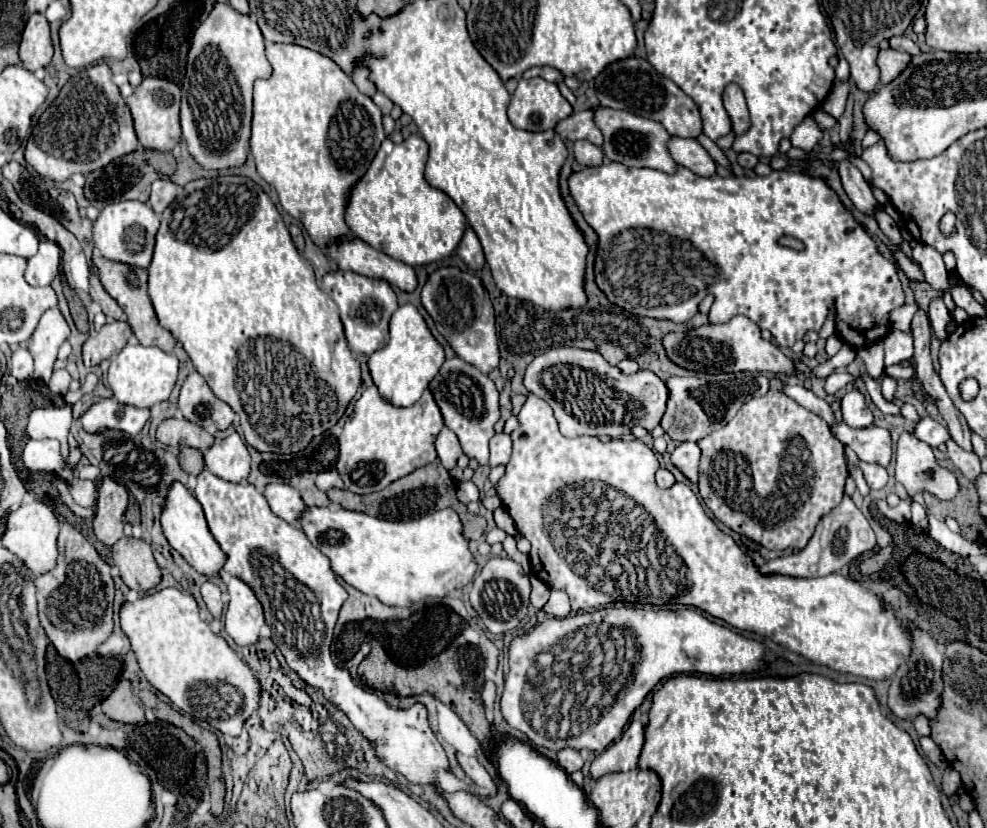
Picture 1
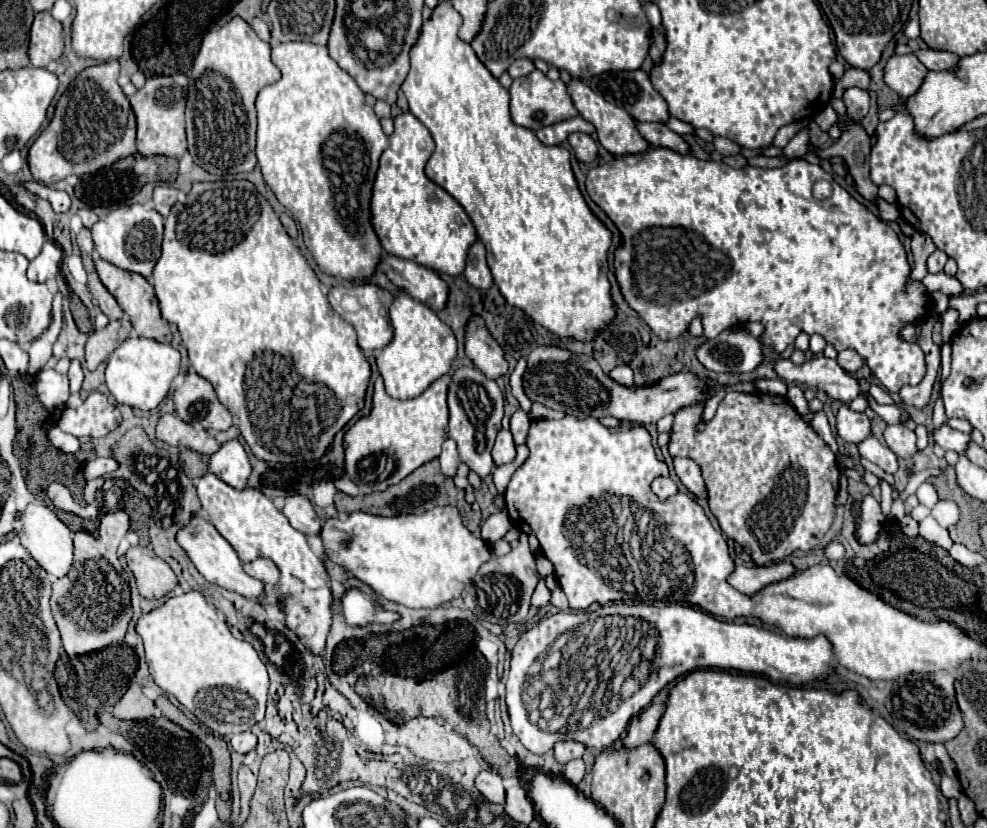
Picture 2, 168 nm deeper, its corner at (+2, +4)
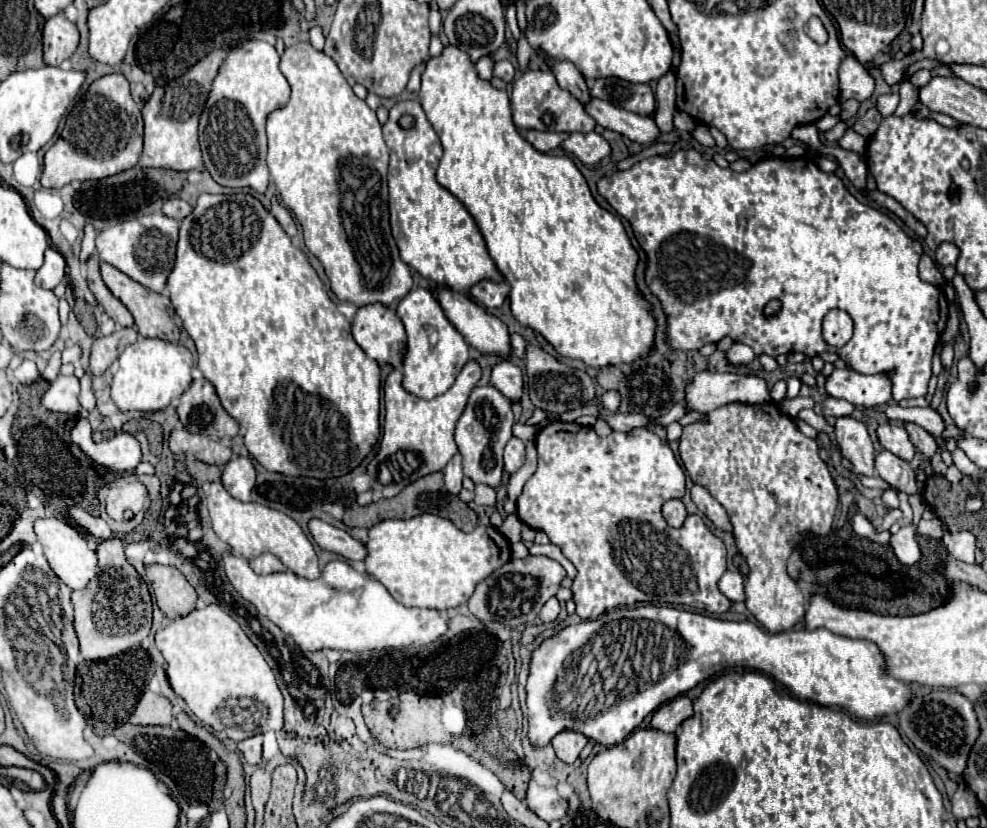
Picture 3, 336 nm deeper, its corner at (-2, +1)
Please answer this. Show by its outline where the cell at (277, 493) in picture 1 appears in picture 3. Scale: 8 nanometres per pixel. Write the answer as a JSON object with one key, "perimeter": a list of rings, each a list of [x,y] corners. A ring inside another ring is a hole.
{"perimeter":[[[311,519],[309,531],[311,531],[315,543],[325,551],[339,553],[339,555],[343,555],[345,559],[351,559],[351,561],[363,561],[365,555],[367,555],[367,549],[361,541],[353,539],[347,531],[333,527],[333,525],[329,525],[321,519]]]}

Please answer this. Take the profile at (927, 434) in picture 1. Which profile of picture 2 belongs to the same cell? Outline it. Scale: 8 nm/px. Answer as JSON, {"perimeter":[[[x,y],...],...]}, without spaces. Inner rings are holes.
{"perimeter":[[[943,424],[939,430],[933,432],[933,438],[939,446],[943,446],[945,450],[955,450],[957,454],[965,454],[969,442],[971,442],[971,436],[969,434],[963,434],[963,432],[957,432],[953,428],[949,428],[947,424]]]}

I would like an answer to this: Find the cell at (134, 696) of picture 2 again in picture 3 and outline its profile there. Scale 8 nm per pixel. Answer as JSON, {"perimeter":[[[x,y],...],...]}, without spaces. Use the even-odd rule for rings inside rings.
{"perimeter":[[[145,691],[139,699],[133,715],[129,717],[131,725],[169,725],[171,717],[171,703],[167,697]]]}

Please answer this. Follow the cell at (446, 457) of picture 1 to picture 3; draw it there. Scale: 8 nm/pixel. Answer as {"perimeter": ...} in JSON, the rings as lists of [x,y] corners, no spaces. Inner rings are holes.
{"perimeter":[[[459,453],[447,463],[447,467],[443,469],[443,473],[445,473],[445,487],[447,487],[447,491],[451,491],[453,495],[457,495],[461,491],[461,479],[463,479],[461,455]]]}

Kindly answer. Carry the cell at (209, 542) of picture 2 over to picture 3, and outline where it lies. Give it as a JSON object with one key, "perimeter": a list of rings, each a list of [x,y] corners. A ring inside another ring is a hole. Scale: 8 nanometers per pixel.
{"perimeter":[[[227,549],[223,553],[223,563],[225,563],[223,569],[225,569],[227,581],[233,585],[233,589],[243,599],[253,603],[261,615],[269,617],[283,633],[291,635],[303,651],[319,651],[323,647],[353,651],[353,653],[361,653],[361,651],[369,651],[369,649],[379,651],[385,647],[403,649],[409,645],[427,645],[447,631],[447,623],[443,617],[437,615],[437,611],[417,609],[417,607],[407,609],[405,605],[397,603],[377,579],[367,575],[363,562],[349,564],[345,561],[331,561],[325,565],[321,577],[315,581],[297,577],[293,571],[255,575],[253,569],[249,567],[249,561],[235,555],[231,549]]]}

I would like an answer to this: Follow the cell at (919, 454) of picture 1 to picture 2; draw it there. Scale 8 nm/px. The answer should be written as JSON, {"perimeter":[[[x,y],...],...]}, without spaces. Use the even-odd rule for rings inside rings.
{"perimeter":[[[887,426],[885,432],[885,442],[887,446],[899,456],[899,458],[913,458],[915,452],[917,452],[917,446],[915,446],[915,432],[911,432],[907,426]]]}

